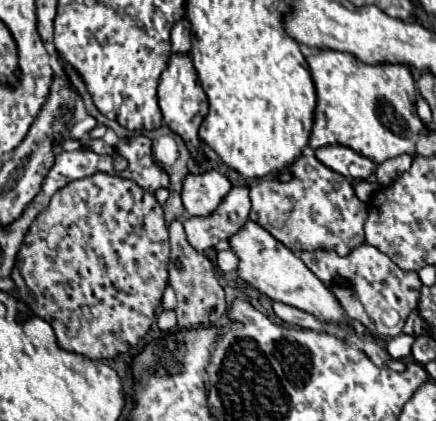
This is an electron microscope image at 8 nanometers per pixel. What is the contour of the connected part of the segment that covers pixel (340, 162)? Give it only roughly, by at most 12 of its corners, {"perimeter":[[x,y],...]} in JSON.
{"perimeter":[[319,147],[315,157],[329,169],[367,179],[377,163],[343,147]]}

